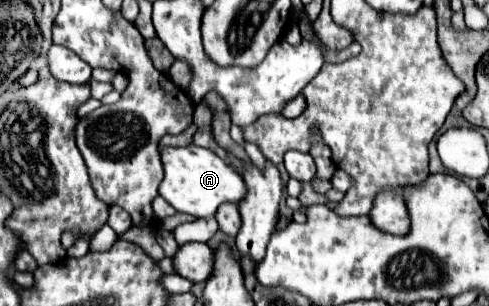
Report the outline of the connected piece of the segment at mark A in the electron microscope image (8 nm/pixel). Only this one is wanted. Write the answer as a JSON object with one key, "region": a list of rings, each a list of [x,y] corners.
{"region":[[[187,145],[187,147],[169,147],[161,151],[161,161],[165,177],[159,185],[159,195],[173,205],[179,213],[189,213],[193,217],[213,217],[223,203],[239,205],[247,193],[243,177],[231,169],[221,157],[211,149]]]}

